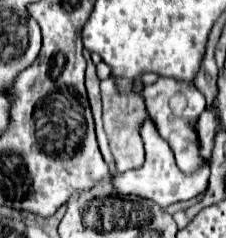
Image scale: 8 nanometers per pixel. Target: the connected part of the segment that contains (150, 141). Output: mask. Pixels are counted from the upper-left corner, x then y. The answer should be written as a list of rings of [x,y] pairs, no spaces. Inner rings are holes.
[[[145,118],[139,126],[139,134],[143,138],[145,144],[145,164],[139,170],[129,170],[123,174],[113,174],[111,182],[113,186],[119,190],[119,194],[131,194],[131,196],[139,196],[139,198],[147,198],[153,200],[155,204],[167,208],[169,204],[175,202],[183,202],[183,200],[191,200],[195,196],[201,196],[207,190],[209,184],[209,166],[201,166],[197,172],[193,174],[183,174],[173,158],[173,152],[169,148],[169,144],[159,136],[155,124],[151,118]]]

